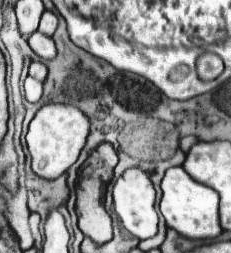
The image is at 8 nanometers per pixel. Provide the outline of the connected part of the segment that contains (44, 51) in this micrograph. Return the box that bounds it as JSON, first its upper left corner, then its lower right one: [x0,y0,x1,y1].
[28,32,56,60]

